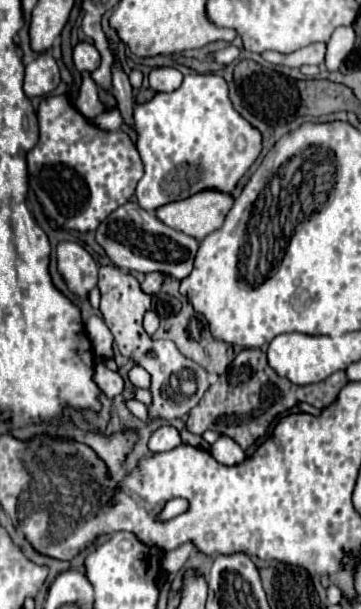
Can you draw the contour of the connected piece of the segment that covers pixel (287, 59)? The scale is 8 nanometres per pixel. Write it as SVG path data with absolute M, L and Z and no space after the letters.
M310 44L306 48L300 48L292 54L276 54L276 52L262 52L262 58L272 62L272 64L284 64L290 68L300 68L304 64L320 64L324 62L324 54L326 54L326 44Z

